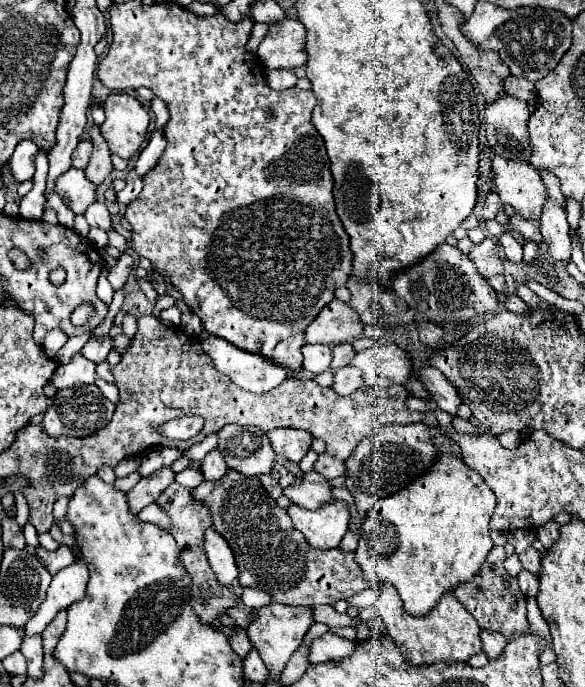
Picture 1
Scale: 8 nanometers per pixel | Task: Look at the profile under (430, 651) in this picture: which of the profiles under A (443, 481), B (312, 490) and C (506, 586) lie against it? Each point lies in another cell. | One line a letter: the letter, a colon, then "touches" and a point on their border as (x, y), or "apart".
A: touches (402, 601)
B: apart
C: touches (467, 610)

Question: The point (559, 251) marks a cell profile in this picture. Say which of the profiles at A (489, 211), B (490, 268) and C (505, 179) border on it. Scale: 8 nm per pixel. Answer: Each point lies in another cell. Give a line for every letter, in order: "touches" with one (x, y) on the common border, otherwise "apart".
A: apart
B: apart
C: touches (543, 208)

